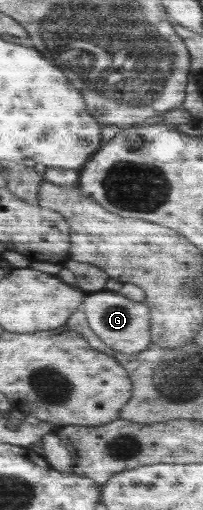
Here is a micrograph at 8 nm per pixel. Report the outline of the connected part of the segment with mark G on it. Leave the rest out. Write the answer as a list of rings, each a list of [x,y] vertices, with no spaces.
[[[103,289],[100,292],[88,293],[80,311],[86,317],[91,331],[101,338],[107,347],[115,351],[127,354],[139,353],[145,351],[149,343],[152,343],[152,312],[145,302],[136,302],[119,292]]]

